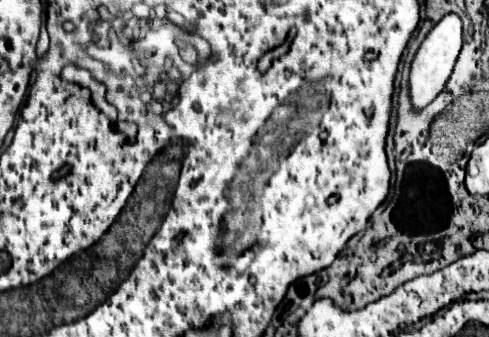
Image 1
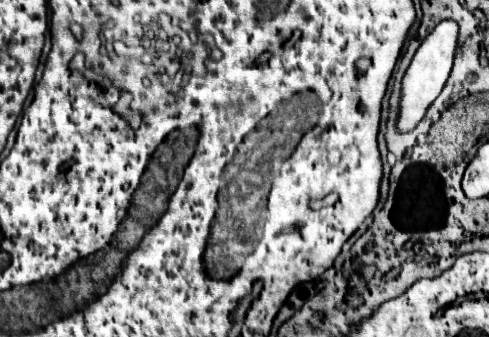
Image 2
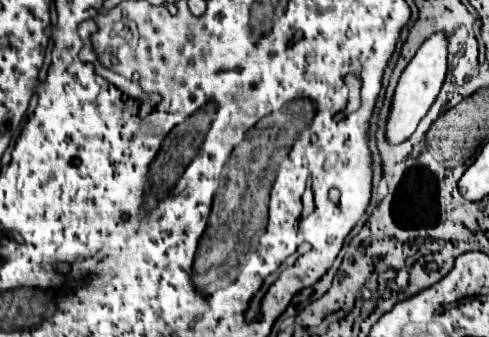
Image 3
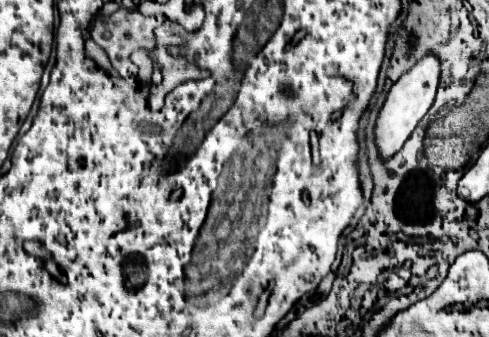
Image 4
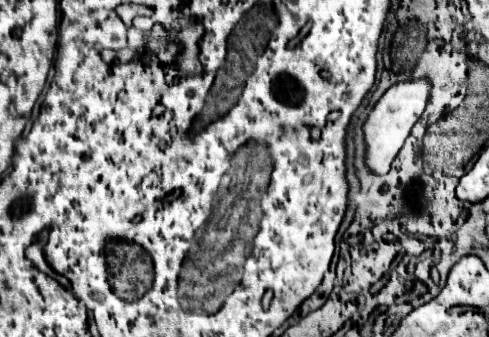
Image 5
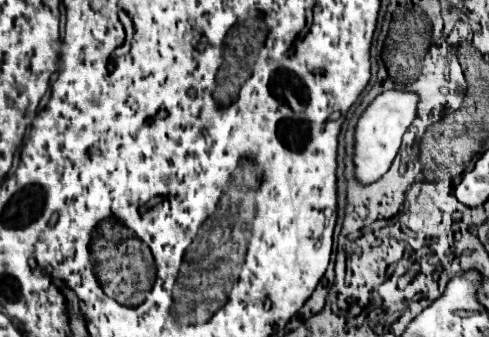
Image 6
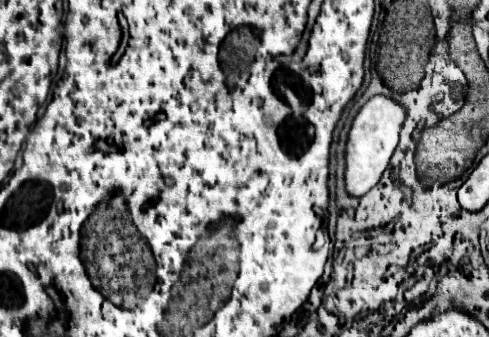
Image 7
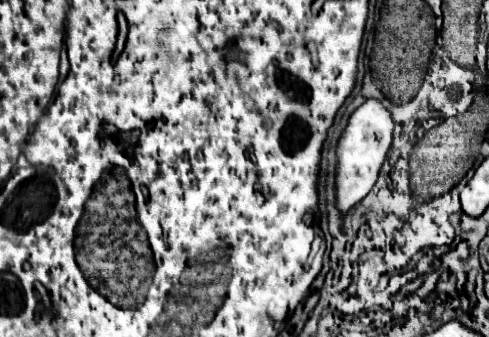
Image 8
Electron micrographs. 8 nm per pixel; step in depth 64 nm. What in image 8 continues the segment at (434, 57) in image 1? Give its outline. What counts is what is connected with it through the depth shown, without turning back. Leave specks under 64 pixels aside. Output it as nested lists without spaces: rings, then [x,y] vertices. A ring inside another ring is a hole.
[[[366,100],[348,120],[348,128],[338,144],[338,170],[336,170],[336,190],[338,190],[338,208],[340,212],[350,210],[358,204],[376,184],[380,168],[388,158],[392,146],[394,118],[392,112],[382,106],[380,100]]]

